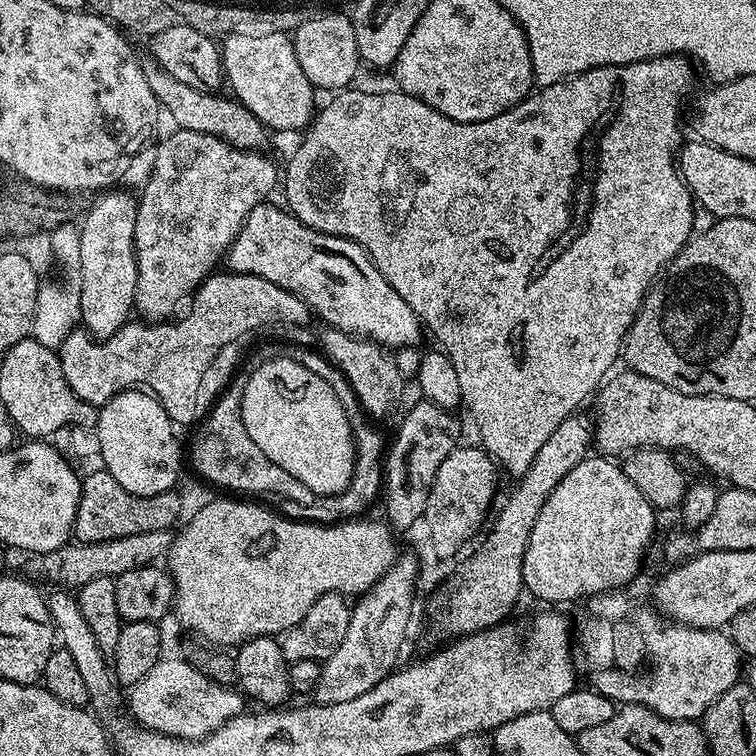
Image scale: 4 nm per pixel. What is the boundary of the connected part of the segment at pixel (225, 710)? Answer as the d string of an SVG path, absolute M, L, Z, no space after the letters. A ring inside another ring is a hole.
M161 658L144 679L130 689L131 717L143 728L184 740L208 736L246 708L243 695L233 687L215 683L182 658Z

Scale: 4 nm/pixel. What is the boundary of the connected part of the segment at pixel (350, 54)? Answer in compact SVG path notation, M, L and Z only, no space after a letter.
M324 12L321 16L309 15L296 27L294 33L294 43L298 62L302 65L302 74L312 83L313 88L323 90L323 88L336 88L332 90L344 90L356 76L356 71L362 68L362 61L358 54L358 42L354 38L354 26L347 15L340 12Z

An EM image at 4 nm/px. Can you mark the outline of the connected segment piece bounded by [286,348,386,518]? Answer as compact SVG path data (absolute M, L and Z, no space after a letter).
M292 348L287 349L286 355L294 362L298 362L302 366L306 366L306 370L311 370L313 374L318 374L318 378L323 378L325 382L330 382L334 394L338 394L338 402L342 402L342 406L348 415L348 421L352 427L352 438L358 445L358 459L356 461L356 469L348 483L348 489L344 492L344 500L340 500L340 512L353 512L357 518L363 517L364 512L372 503L379 501L382 496L384 487L384 462L386 456L386 436L384 440L383 431L379 427L373 432L368 432L366 426L362 426L370 419L367 412L364 411L360 404L360 399L354 394L354 390L350 386L350 382L336 368L336 365L328 359L327 356L319 351L311 352L308 348Z

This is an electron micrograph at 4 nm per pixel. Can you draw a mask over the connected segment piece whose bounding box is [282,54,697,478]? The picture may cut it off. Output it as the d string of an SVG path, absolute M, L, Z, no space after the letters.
M684 54L659 56L633 64L598 66L533 91L519 104L494 118L469 124L454 122L418 97L408 96L399 90L344 90L333 95L336 97L317 111L303 133L304 141L289 158L288 169L285 172L283 169L283 203L287 211L314 230L344 236L359 244L374 266L378 266L382 278L386 278L386 282L398 290L406 306L414 310L421 325L432 331L433 338L440 343L437 345L447 354L450 362L454 362L454 370L458 370L463 403L472 404L472 412L476 415L479 443L512 478L526 474L534 454L542 450L546 438L550 438L560 423L579 409L576 407L592 391L593 395L605 383L606 377L613 371L612 363L621 359L624 337L644 302L644 295L694 235L692 219L697 209L692 191L685 186L677 168L677 156L682 147L680 103L692 88L692 68L694 72L693 61Z

